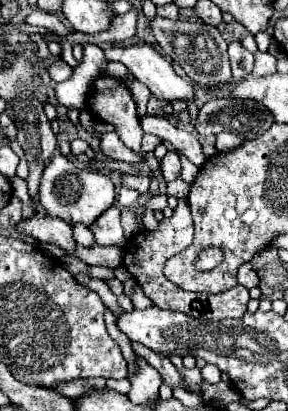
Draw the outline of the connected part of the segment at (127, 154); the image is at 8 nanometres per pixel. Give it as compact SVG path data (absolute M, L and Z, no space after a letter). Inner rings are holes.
M116 132L104 134L100 140L100 148L108 158L114 158L114 160L124 160L124 162L132 162L132 164L144 162L144 154L134 154L134 150L124 146L124 142L118 138Z

